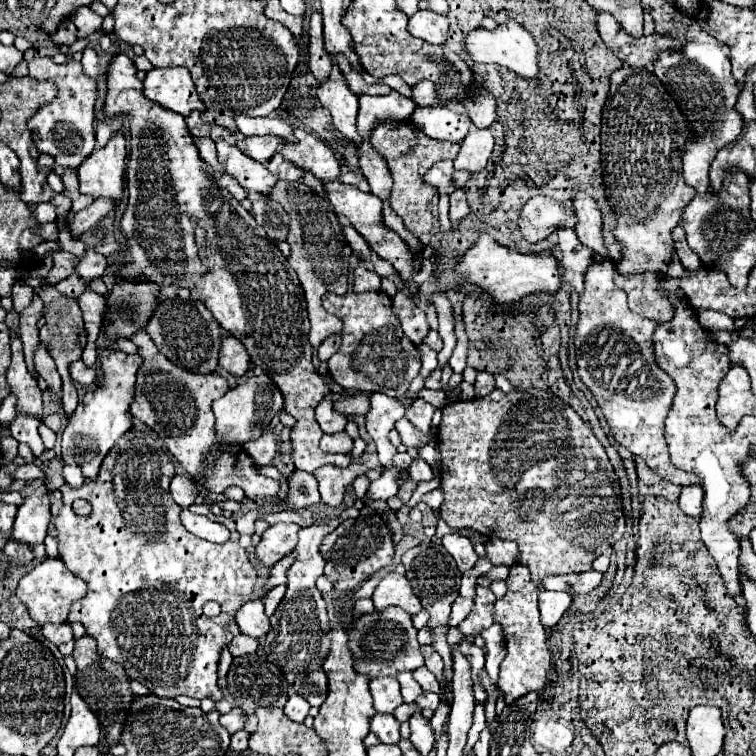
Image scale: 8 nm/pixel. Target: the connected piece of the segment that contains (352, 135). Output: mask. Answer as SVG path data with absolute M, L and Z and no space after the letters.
M331 77L317 87L317 97L323 107L331 111L333 125L355 145L359 145L361 137L355 127L355 117L359 109L357 95L353 95L341 77Z

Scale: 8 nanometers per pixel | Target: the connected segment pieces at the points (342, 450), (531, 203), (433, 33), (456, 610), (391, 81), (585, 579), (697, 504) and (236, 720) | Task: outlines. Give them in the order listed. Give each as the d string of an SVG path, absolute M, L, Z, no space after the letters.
M339 433L339 435L324 434L320 441L320 448L333 454L349 455L351 449L353 449L353 439L347 433Z
M547 195L531 197L523 205L521 217L519 217L521 233L531 243L537 243L537 241L549 237L559 227L573 227L575 223L577 223L575 213L567 211L563 203L559 203Z
M417 11L411 19L409 19L409 33L433 43L433 45L441 45L447 39L447 31L449 31L449 21L445 15L437 15L433 11Z
M459 595L459 597L455 599L455 603L453 603L453 611L451 611L449 625L451 625L451 627L457 627L457 625L471 613L473 605L475 605L473 599L467 599L467 597L461 597L461 595Z
M385 75L385 77L381 77L379 81L387 83L393 91L399 91L399 93L403 93L403 95L411 97L411 87L409 87L409 85L407 85L399 75Z
M591 569L591 571L585 571L585 573L549 577L549 579L545 579L543 589L555 589L555 591L567 591L567 593L579 595L579 593L589 593L595 587L599 587L601 579L603 579L603 573Z
M699 485L683 487L677 503L679 503L679 507L681 507L687 515L691 515L691 517L695 517L695 519L701 519L701 513L703 513L703 509L701 509L703 489L701 489Z
M235 707L235 709L231 709L227 715L221 715L221 725L223 725L231 735L233 735L235 731L243 729L245 719L247 719L245 711L243 711L243 709L239 709L239 707Z

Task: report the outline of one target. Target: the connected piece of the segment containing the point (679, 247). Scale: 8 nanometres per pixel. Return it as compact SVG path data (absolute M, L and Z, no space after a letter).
M677 225L677 227L673 229L673 241L675 241L675 253L679 255L683 267L689 269L689 271L701 271L701 269L703 269L703 263L699 261L699 255L687 245L687 241L685 241L685 231L683 231L681 225Z

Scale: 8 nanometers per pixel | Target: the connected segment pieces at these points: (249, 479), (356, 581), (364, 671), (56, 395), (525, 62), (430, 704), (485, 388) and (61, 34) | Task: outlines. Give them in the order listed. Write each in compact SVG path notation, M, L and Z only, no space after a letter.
M139 331L133 339L139 345L139 355L145 359L137 373L135 399L131 403L131 415L151 427L171 451L171 455L181 463L183 471L195 477L205 489L213 493L223 493L231 485L239 485L247 499L273 499L279 493L279 483L271 477L259 473L257 465L245 455L243 447L229 445L217 439L215 435L215 417L211 411L213 399L219 399L229 389L227 381L217 373L195 375L175 367L147 337L145 331Z
M365 507L357 519L347 519L335 533L323 537L321 555L325 559L325 575L333 581L337 591L355 591L373 573L387 567L395 555L393 533L387 521L371 507Z
M387 607L359 615L349 623L349 649L355 659L355 671L367 677L397 677L401 671L415 671L425 665L419 651L417 629L411 623L411 615L399 607Z
M43 343L35 351L35 369L47 381L47 387L49 387L53 401L61 403L61 377L55 369L55 361L51 359L51 355L47 353L47 347Z
M517 21L501 23L493 31L477 29L477 31L473 31L473 33L467 35L465 45L467 45L467 51L469 51L471 59L477 61L477 63L503 65L503 67L511 69L513 73L517 73L523 79L535 79L537 73L539 73L539 67L537 67L537 55L539 55L537 43L535 43L533 35L527 29L523 29L523 25L519 25Z
M423 691L423 693L417 697L415 703L417 703L421 709L431 709L431 711L435 711L437 705L439 705L439 701L441 701L441 695L439 695L439 693Z
M478 372L474 388L476 397L484 397L488 395L495 387L494 376L487 372Z
M63 21L57 29L57 33L51 37L57 45L73 45L77 41L77 27L71 21Z

